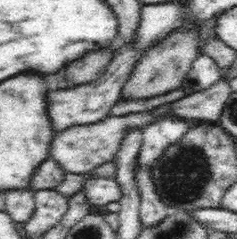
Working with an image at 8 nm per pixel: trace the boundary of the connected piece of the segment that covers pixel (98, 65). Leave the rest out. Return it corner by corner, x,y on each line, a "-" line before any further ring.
104,49
102,53
94,55
86,55
84,59
78,59
74,63
70,63
64,71
67,81
77,85
87,84
96,81
104,71
104,67
108,66
112,59
112,51

